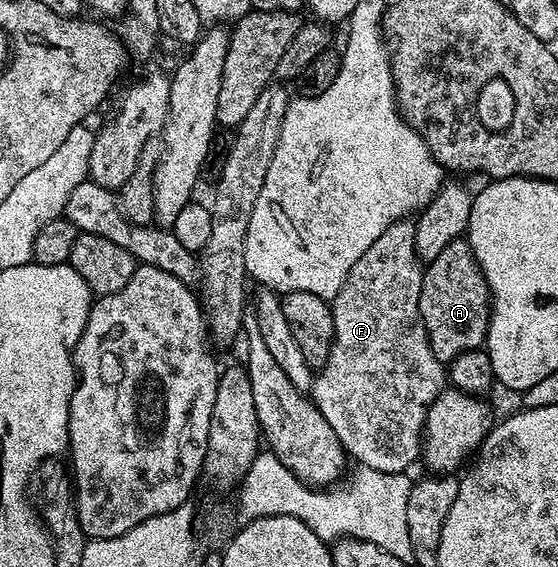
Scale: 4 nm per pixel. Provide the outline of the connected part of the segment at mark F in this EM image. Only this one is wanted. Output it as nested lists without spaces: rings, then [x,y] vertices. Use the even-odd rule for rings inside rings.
[[[414,221],[395,222],[373,240],[369,252],[353,264],[345,284],[330,303],[335,335],[327,362],[314,375],[309,391],[315,407],[339,437],[344,451],[350,457],[352,454],[360,467],[381,473],[404,473],[411,470],[415,461],[420,461],[423,425],[431,406],[445,389],[444,363],[433,356],[429,336],[419,320],[423,271],[415,252]]]

